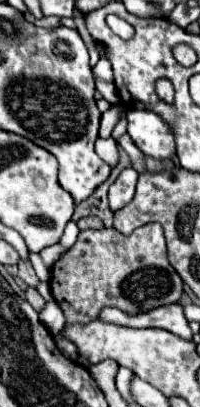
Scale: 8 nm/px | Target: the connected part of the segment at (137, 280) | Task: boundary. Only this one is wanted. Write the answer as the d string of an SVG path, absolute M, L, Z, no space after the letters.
M159 223L143 225L143 227L135 229L129 237L121 235L115 229L81 231L77 237L77 243L51 267L49 287L51 287L53 299L65 313L65 319L67 319L65 327L69 327L73 323L81 323L81 325L91 323L99 317L101 309L105 309L105 307L117 307L129 315L139 315L139 313L151 311L161 305L179 303L179 299L183 295L183 281L167 259L163 227Z

